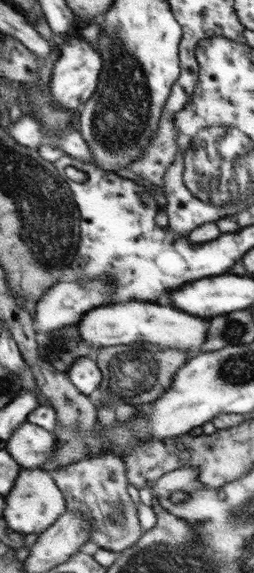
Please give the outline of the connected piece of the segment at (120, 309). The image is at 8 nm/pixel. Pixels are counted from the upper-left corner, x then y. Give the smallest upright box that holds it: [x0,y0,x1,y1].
[76,301,209,356]

